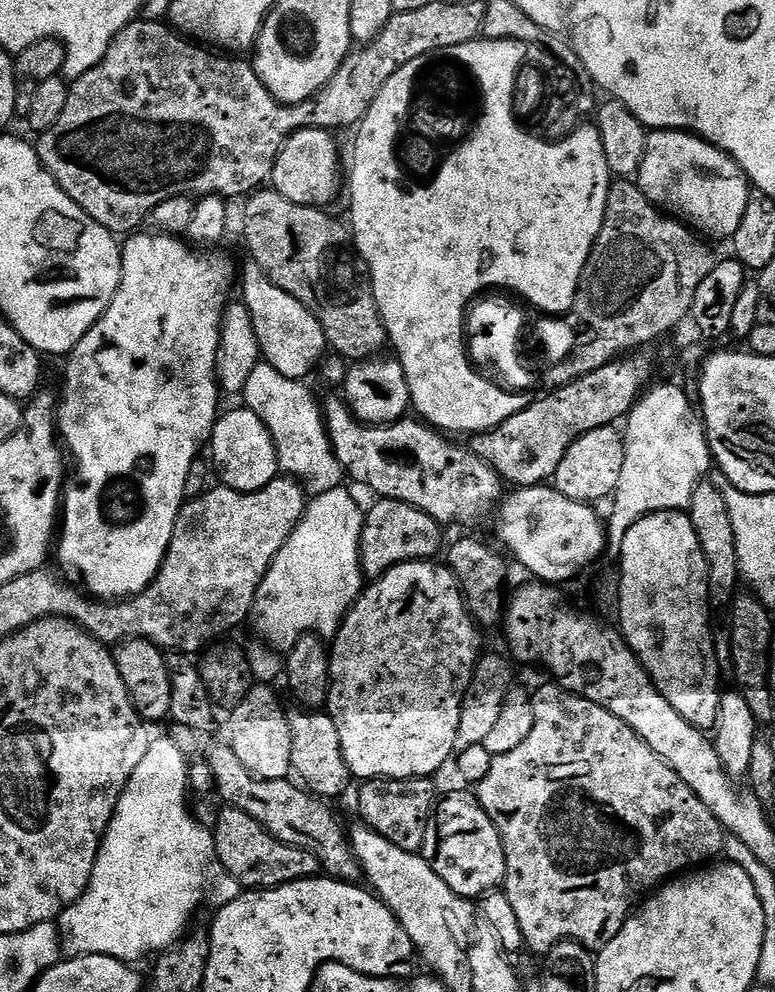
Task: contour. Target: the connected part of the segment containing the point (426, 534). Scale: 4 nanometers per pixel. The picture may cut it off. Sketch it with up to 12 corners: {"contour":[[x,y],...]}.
{"contour":[[401,500],[375,501],[360,567],[379,578],[396,564],[432,560],[442,525]]}

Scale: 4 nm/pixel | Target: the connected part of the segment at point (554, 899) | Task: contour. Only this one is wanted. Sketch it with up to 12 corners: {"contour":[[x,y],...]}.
{"contour":[[555,682],[474,795],[525,945],[608,945],[718,818]]}

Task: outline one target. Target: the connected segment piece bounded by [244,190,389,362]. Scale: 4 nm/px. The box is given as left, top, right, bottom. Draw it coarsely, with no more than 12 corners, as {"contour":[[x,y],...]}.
{"contour":[[257,190],[251,259],[359,362],[389,343],[349,229]]}

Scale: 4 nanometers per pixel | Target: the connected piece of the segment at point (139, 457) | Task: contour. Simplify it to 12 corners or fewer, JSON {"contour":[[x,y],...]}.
{"contour":[[123,241],[68,353],[54,556],[144,592],[221,411],[238,268]]}

